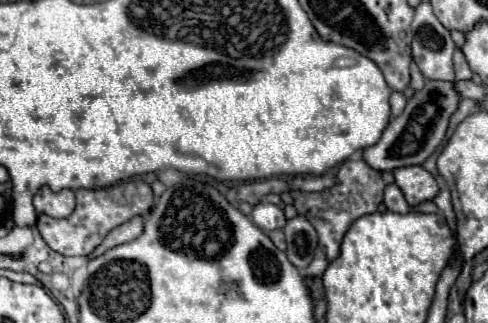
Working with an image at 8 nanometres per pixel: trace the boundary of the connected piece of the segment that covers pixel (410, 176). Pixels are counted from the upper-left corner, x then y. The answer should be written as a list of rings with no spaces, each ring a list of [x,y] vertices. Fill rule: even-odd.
[[[420,165],[394,169],[394,179],[410,207],[414,207],[422,201],[430,201],[438,193],[438,185],[436,185],[434,177]]]

